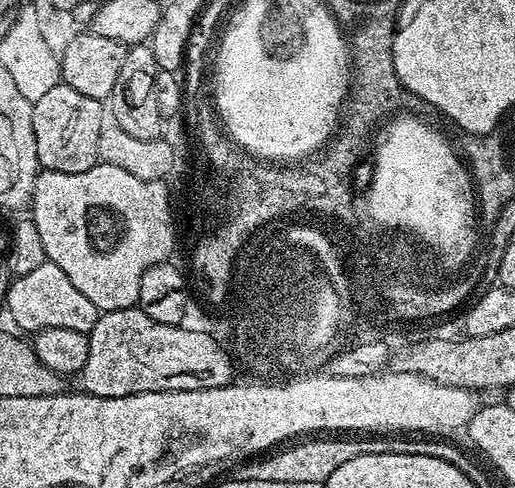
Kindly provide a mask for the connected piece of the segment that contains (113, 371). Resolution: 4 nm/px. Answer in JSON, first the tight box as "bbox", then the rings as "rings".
{"bbox":[81,305,232,396],"rings":[[[137,305],[104,311],[89,336],[89,355],[81,378],[82,387],[95,396],[129,396],[141,392],[199,391],[232,382],[231,355],[202,329],[169,326],[153,321]]]}

